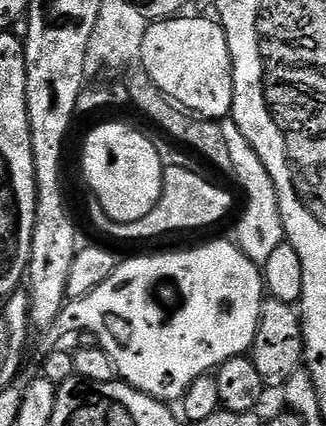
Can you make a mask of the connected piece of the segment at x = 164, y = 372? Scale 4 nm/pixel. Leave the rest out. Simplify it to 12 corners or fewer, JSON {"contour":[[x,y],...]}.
{"contour":[[234,241],[139,255],[64,302],[164,401],[247,355],[263,272]]}

